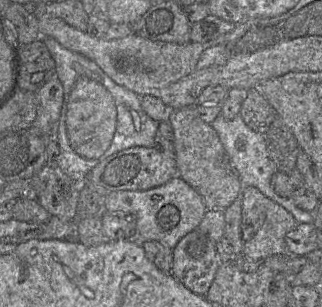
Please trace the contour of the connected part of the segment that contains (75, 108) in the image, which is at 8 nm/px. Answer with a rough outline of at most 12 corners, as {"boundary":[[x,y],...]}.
{"boundary":[[52,37],[64,89],[58,171],[154,147],[140,96]]}

